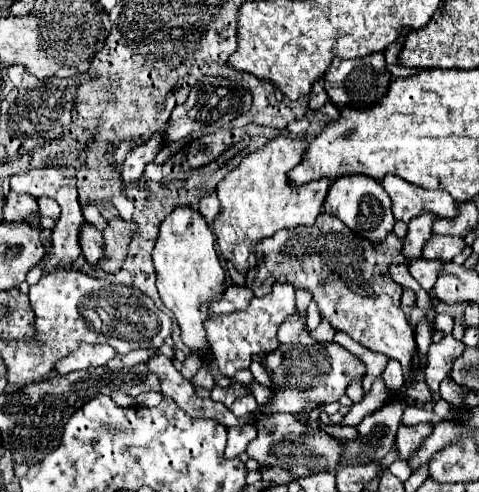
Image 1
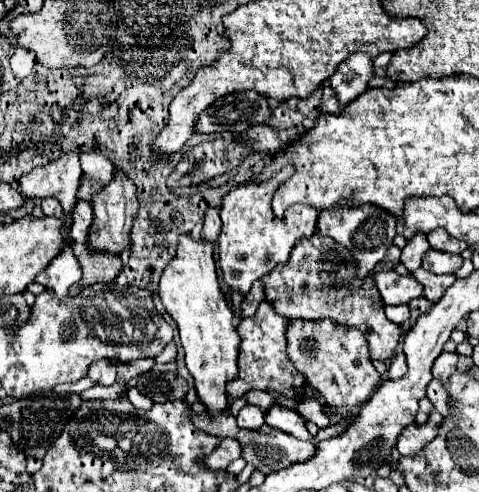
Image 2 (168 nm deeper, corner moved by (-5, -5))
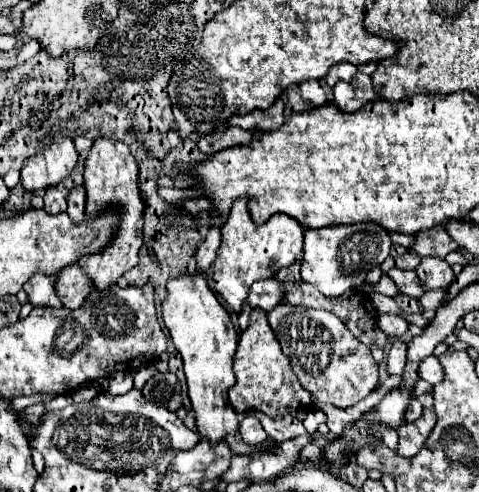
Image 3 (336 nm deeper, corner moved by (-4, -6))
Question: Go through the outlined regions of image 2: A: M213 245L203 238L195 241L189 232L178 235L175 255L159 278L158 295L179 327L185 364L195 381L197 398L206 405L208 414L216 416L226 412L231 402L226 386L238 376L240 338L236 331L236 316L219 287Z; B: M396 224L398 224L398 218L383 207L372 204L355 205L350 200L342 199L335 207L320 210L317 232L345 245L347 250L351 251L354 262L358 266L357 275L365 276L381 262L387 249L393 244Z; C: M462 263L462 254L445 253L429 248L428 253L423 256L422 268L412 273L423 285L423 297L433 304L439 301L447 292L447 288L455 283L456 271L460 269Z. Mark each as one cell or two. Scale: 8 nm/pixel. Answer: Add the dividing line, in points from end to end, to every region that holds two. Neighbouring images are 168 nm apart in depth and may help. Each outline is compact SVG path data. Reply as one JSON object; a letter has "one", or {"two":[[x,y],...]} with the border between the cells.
{"A":"one","B":"one","C":{"two":[[422,268],[432,272],[453,272],[455,274]]}}

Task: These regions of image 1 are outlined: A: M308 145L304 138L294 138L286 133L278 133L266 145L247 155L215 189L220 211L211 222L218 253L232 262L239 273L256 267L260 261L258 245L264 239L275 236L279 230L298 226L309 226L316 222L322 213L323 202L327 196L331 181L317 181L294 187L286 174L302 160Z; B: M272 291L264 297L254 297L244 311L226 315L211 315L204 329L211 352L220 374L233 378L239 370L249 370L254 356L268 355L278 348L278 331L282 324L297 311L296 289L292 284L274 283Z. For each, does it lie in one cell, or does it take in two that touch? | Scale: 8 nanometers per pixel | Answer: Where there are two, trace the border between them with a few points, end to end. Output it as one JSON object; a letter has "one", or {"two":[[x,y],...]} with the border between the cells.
{"A":"one","B":"one"}

